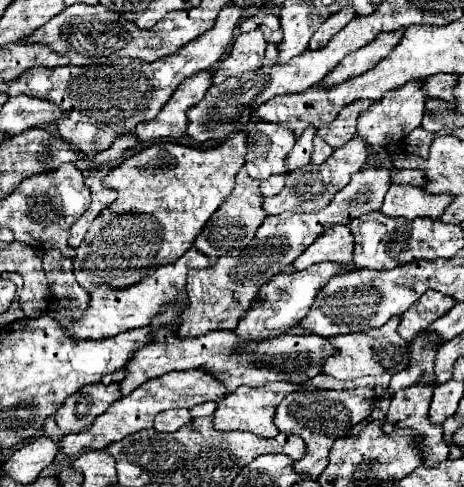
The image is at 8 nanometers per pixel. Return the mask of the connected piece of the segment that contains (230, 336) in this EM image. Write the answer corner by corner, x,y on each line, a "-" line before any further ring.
220,330
220,332
208,332
208,336
200,336
196,340
174,340
172,344
146,344
128,362
126,378
120,382
120,388
122,394
126,396
138,386
142,386
146,380
158,378
164,372
190,370
190,368
200,368
206,370
210,376
214,376
226,388
226,396
232,394
236,388
240,388
242,384
264,386
276,380
304,384
306,380
320,374
324,360
334,354
336,348
330,344
330,340
316,334
284,334
274,336
272,340
240,342
236,332

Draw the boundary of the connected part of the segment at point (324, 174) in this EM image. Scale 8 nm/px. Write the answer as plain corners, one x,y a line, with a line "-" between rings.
352,138
342,148
336,148
332,156
324,164
306,164
304,168
298,168
296,172
286,174
286,186
280,194
266,198
262,208
266,214
282,214
282,212
314,212
320,208
326,208
332,202
332,196
342,190
350,176
356,174
362,164
368,158
368,148
360,138

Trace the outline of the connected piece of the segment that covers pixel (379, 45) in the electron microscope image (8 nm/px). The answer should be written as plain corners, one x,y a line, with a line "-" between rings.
404,28
396,32
382,32
372,44
366,44
364,48
350,52
322,82
326,86
336,86
344,80
350,80
352,76
358,76
360,72
366,72
368,68
374,68
376,62
388,56
388,52
398,44
400,36
404,34

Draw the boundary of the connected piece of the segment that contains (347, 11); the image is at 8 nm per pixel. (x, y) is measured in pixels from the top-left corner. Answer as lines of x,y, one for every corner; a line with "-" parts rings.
342,8
340,12
336,12
336,16
330,16
330,18
314,32
314,36
312,36
312,40
310,40
310,48
322,48
322,46
326,46
326,44
330,42
330,38
332,38
338,30
342,30
354,16
356,16
356,12
352,12
352,8

